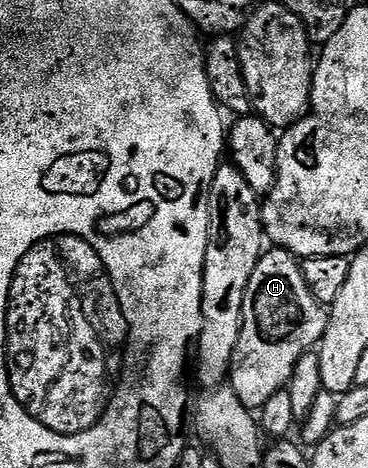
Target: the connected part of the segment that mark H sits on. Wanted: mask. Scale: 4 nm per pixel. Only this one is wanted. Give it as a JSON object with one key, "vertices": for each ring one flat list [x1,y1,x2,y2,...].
{"vertices":[[275,247,265,251,260,257,258,267,254,267,254,275,250,275,250,283,246,287,242,331,234,347,230,370,232,390,238,395,238,399,242,399,247,409,260,410,272,395,287,386,294,375,295,364,319,346,328,326,328,315,329,310,315,298,314,291,307,285,297,257,287,253,285,249]]}

